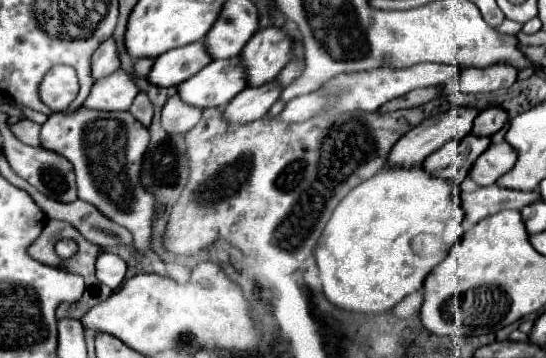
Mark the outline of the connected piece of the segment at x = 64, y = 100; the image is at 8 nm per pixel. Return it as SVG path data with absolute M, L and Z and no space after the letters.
M52 67L42 81L42 101L50 109L66 109L76 95L76 73L72 67Z

